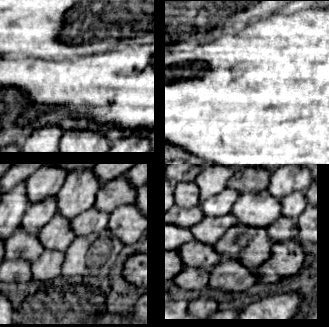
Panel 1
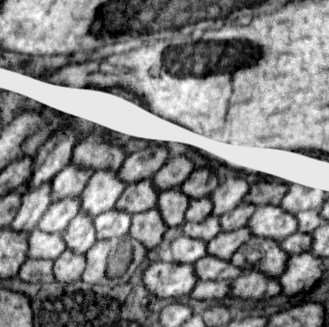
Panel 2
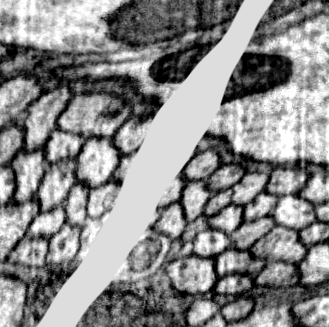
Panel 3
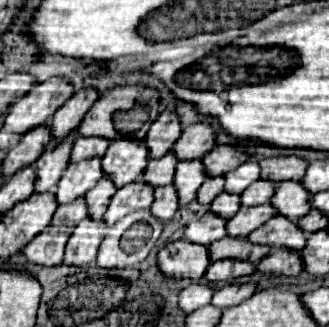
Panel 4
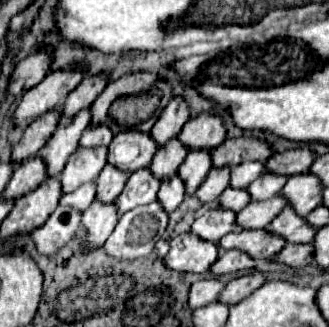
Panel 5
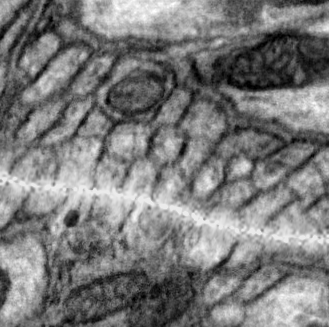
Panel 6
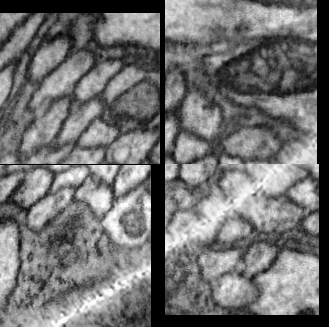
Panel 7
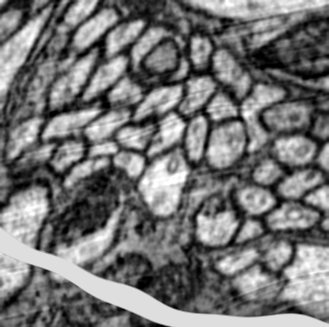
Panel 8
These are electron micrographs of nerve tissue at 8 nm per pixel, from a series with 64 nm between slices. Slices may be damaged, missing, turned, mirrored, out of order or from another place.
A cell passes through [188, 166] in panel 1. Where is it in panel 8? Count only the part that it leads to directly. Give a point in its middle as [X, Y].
[296, 114]

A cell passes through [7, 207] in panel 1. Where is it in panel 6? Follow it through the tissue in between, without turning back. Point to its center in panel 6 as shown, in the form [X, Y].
[76, 112]

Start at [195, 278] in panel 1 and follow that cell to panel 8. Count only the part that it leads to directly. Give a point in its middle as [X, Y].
[254, 228]

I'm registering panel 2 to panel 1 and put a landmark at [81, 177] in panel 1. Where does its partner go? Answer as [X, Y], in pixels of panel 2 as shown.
[97, 188]

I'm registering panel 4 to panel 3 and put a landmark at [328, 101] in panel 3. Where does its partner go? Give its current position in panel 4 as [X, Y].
[320, 96]

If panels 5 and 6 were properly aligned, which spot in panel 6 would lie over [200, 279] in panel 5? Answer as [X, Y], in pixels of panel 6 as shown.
[206, 280]

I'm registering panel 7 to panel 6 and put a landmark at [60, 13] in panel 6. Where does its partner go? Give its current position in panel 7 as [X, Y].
[55, 32]

